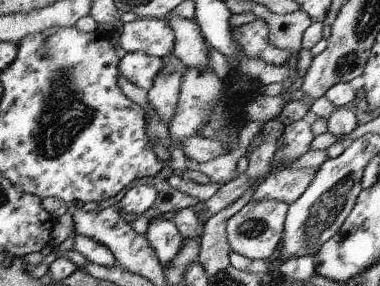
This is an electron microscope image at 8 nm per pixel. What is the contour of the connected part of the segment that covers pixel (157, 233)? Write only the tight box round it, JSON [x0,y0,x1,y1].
[145,216,182,269]

